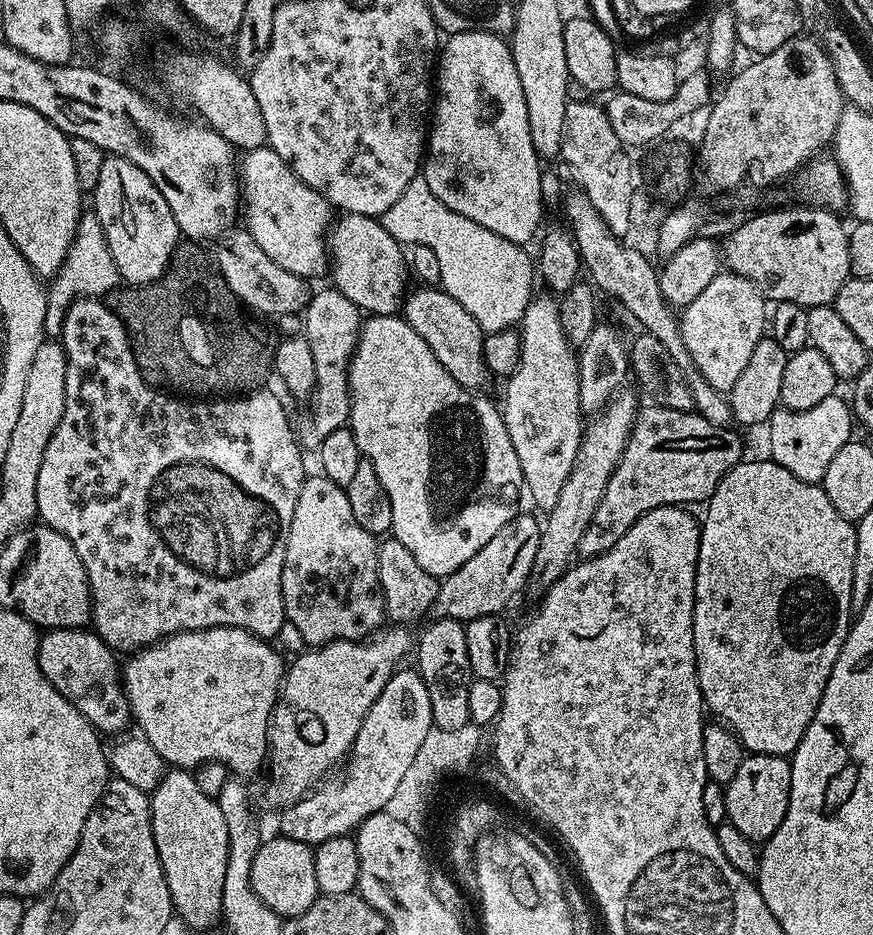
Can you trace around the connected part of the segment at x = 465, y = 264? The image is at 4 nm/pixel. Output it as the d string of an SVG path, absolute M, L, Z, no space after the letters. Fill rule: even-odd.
M420 174L412 179L406 190L402 190L402 198L398 198L398 202L394 202L394 206L390 206L390 210L382 213L378 219L381 226L388 230L401 245L421 244L430 246L430 250L434 250L434 255L438 258L440 284L444 291L449 292L458 302L462 302L462 306L466 306L470 314L474 314L478 326L483 328L485 333L519 325L525 310L528 309L529 300L534 296L532 292L534 260L532 256L528 257L524 253L525 249L521 245L510 242L494 234L494 230L486 230L486 226L478 226L478 222L470 222L470 218L450 210L450 206L434 198L430 186L426 186L423 175Z

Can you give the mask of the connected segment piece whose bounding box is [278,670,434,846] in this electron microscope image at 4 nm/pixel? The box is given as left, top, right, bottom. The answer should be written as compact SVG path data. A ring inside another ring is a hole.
M397 670L392 673L382 694L378 694L374 706L370 706L356 740L352 743L350 755L343 761L339 771L331 777L333 780L325 786L324 792L313 791L305 795L303 800L294 801L279 813L279 835L294 842L315 846L330 838L355 833L367 816L385 811L387 802L393 797L394 790L409 769L418 746L425 741L427 732L434 727L430 710L430 690L426 690L426 682L420 677L419 671L404 671Z

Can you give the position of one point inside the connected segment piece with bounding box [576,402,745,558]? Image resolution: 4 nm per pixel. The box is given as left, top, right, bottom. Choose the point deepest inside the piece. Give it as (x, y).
(671, 457)

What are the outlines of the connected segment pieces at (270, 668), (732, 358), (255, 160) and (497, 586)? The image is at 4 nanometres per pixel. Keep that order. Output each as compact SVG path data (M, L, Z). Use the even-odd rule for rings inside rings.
M200 628L197 632L176 632L173 636L165 636L163 640L158 640L146 648L131 653L125 659L128 661L123 661L122 687L132 711L135 727L140 727L137 728L139 735L145 736L150 742L150 746L154 746L154 750L158 750L165 765L176 770L195 770L201 764L208 763L209 760L217 760L225 764L229 773L240 778L249 778L248 776L254 775L259 768L261 771L265 767L269 749L268 725L272 723L272 711L276 708L276 697L280 694L280 685L286 671L286 660L282 658L284 656L275 647L272 649L268 644L271 643L267 639L241 628Z
M724 270L682 310L679 317L682 342L694 360L694 366L714 390L729 393L746 370L754 346L766 336L766 301L746 278Z
M270 147L245 151L238 168L242 185L242 216L248 219L246 230L262 246L262 254L270 262L278 262L282 270L305 278L329 271L329 251L326 237L334 220L334 209L318 190L306 186L278 158ZM333 215L333 216L332 216Z
M517 513L486 542L474 558L462 562L458 570L439 581L432 612L437 617L467 622L474 618L497 615L528 583L529 572L537 553L541 523L530 514Z

